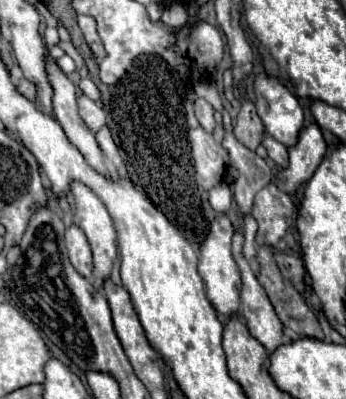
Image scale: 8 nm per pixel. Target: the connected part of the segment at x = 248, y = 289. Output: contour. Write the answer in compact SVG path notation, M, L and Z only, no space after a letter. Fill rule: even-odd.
M242 231L234 233L232 239L232 255L236 257L236 263L242 273L242 293L240 293L240 315L246 321L246 327L254 339L258 339L268 351L274 351L278 345L284 345L290 341L282 333L282 323L274 313L274 307L268 301L266 291L258 283L256 275L250 269L250 263L242 257Z

